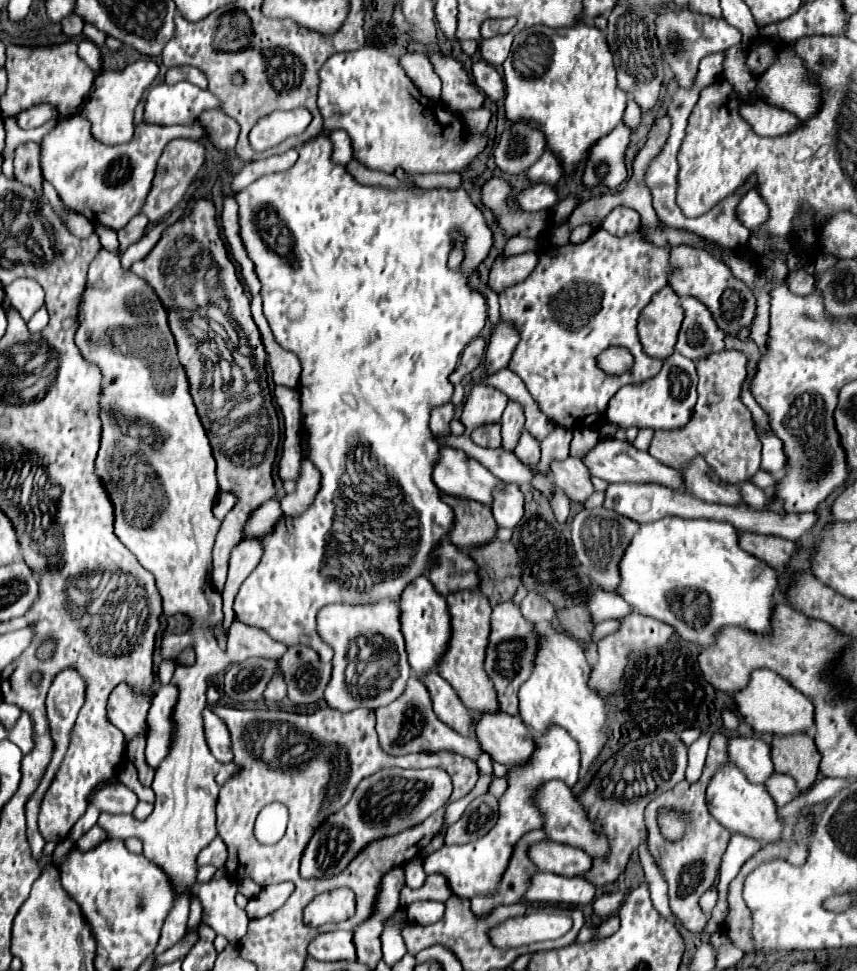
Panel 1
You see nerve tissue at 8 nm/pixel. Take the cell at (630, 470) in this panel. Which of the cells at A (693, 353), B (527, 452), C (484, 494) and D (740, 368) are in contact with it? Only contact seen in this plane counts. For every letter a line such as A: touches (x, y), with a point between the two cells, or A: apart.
A: apart
B: apart
C: apart
D: touches (661, 462)

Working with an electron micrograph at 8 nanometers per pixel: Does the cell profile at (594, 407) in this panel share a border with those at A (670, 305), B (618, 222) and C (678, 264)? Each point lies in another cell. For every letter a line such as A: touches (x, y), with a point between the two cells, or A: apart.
A: touches (637, 330)
B: touches (619, 236)
C: touches (669, 265)

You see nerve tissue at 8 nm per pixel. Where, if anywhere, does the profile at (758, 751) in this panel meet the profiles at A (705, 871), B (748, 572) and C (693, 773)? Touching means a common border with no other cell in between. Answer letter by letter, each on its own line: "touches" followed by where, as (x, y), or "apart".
A: touches (726, 749)
B: apart
C: apart

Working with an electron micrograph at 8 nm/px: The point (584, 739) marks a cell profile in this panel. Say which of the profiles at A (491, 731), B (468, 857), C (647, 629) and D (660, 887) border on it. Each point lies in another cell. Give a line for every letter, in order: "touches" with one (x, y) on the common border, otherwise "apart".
A: touches (526, 725)
B: touches (571, 737)
C: touches (592, 689)
D: apart

